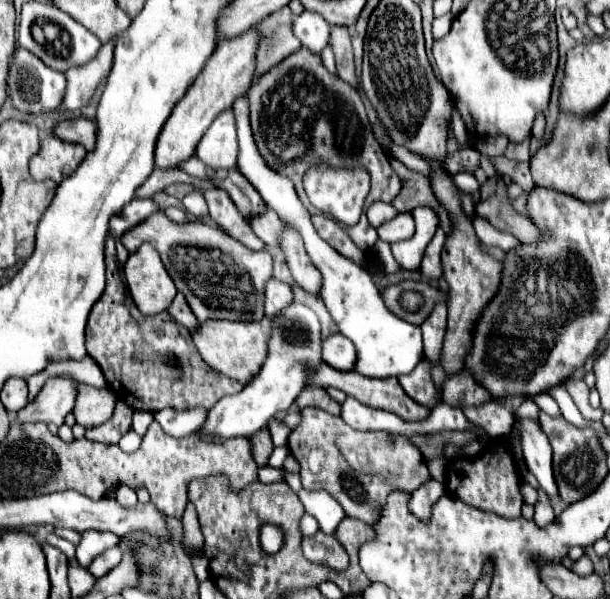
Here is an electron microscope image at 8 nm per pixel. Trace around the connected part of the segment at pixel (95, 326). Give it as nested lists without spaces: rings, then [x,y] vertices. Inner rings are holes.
[[[113,237],[105,239],[105,267],[107,285],[89,313],[85,347],[89,357],[101,367],[109,389],[119,401],[133,409],[155,413],[165,407],[191,409],[201,405],[211,409],[221,397],[235,393],[219,391],[223,389],[219,373],[201,359],[191,341],[191,333],[181,323],[177,323],[167,311],[147,317],[137,309],[123,283]]]

